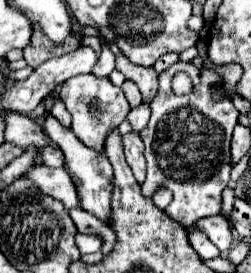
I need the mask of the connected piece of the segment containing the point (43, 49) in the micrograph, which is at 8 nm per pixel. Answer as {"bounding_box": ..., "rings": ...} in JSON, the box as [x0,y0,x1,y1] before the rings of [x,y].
{"bounding_box":[24,22,82,68],"rings":[[[34,22],[34,34],[32,34],[30,44],[24,48],[24,60],[28,62],[28,66],[38,68],[42,62],[46,62],[46,60],[50,60],[54,56],[62,56],[62,54],[68,54],[68,52],[76,50],[80,44],[82,44],[82,40],[76,38],[74,34],[60,46],[50,44],[50,40],[42,34],[40,26]]]}

